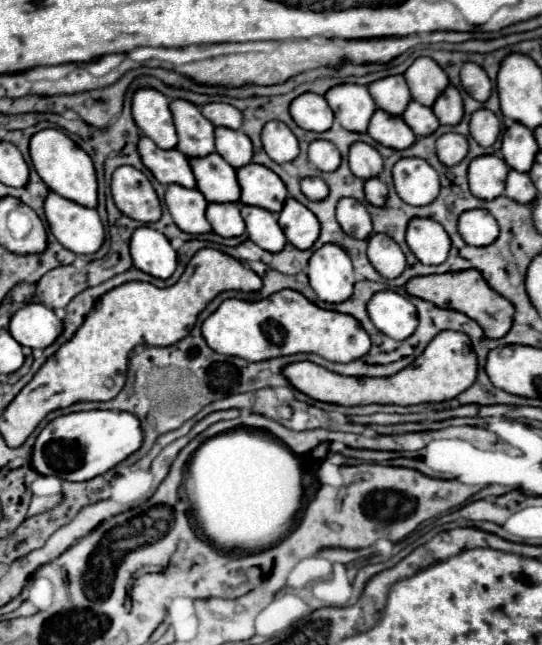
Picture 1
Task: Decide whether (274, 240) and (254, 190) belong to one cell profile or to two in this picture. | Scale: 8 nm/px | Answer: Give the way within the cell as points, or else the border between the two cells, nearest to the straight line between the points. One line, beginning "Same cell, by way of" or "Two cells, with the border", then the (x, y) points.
Two cells, with the border (240, 205), (246, 204), (249, 206), (258, 206), (259, 208), (265, 208), (265, 210), (269, 210), (269, 212), (274, 212), (277, 216)

